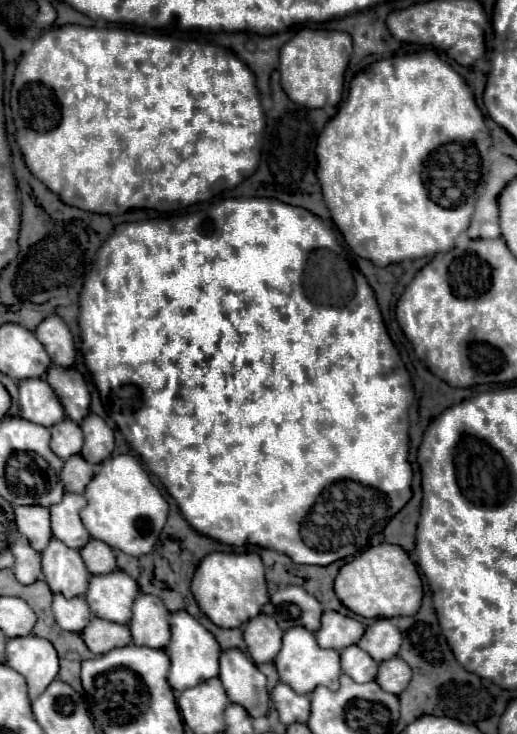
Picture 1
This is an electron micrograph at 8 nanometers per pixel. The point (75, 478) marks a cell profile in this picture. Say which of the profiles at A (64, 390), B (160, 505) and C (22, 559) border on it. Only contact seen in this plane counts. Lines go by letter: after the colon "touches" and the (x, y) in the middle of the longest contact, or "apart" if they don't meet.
A: apart
B: touches (91, 479)
C: apart

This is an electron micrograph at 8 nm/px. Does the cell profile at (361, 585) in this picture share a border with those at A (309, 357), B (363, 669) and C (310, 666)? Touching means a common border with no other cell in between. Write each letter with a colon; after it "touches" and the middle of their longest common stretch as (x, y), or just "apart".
A: touches (358, 553)
B: apart
C: apart

